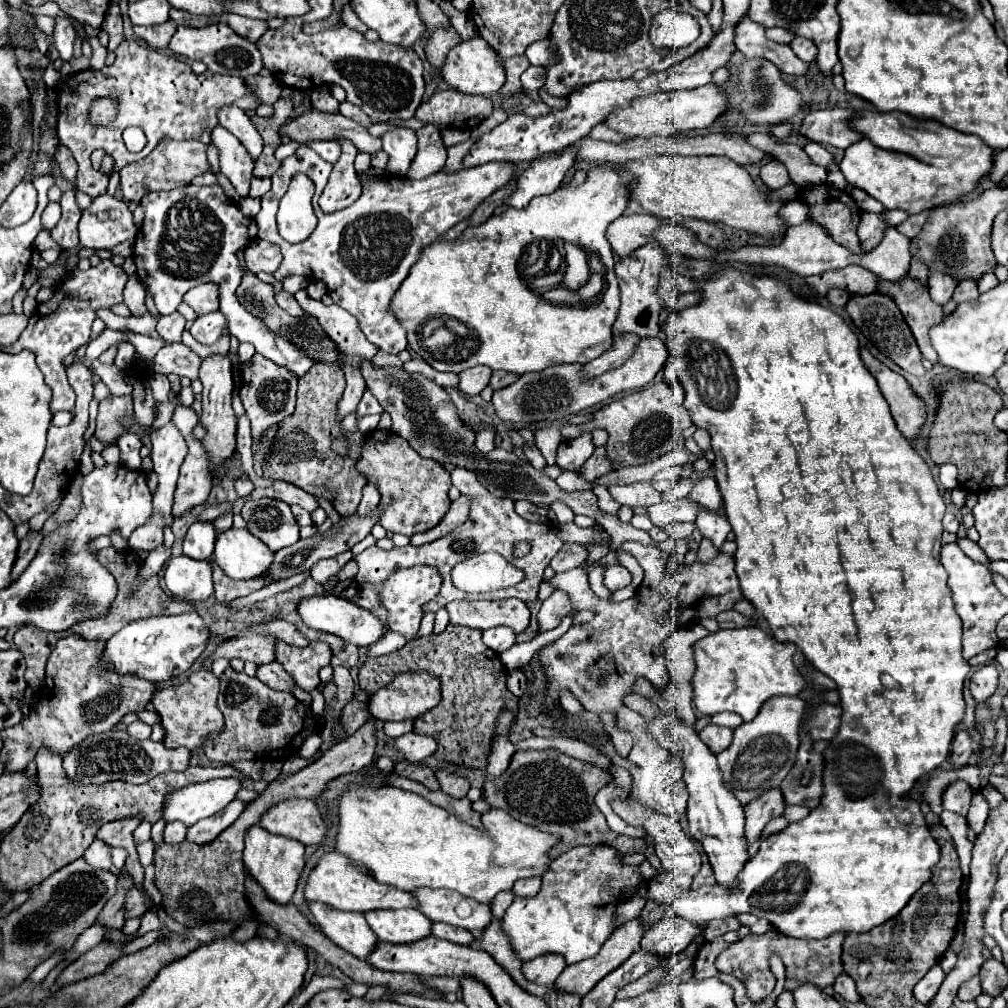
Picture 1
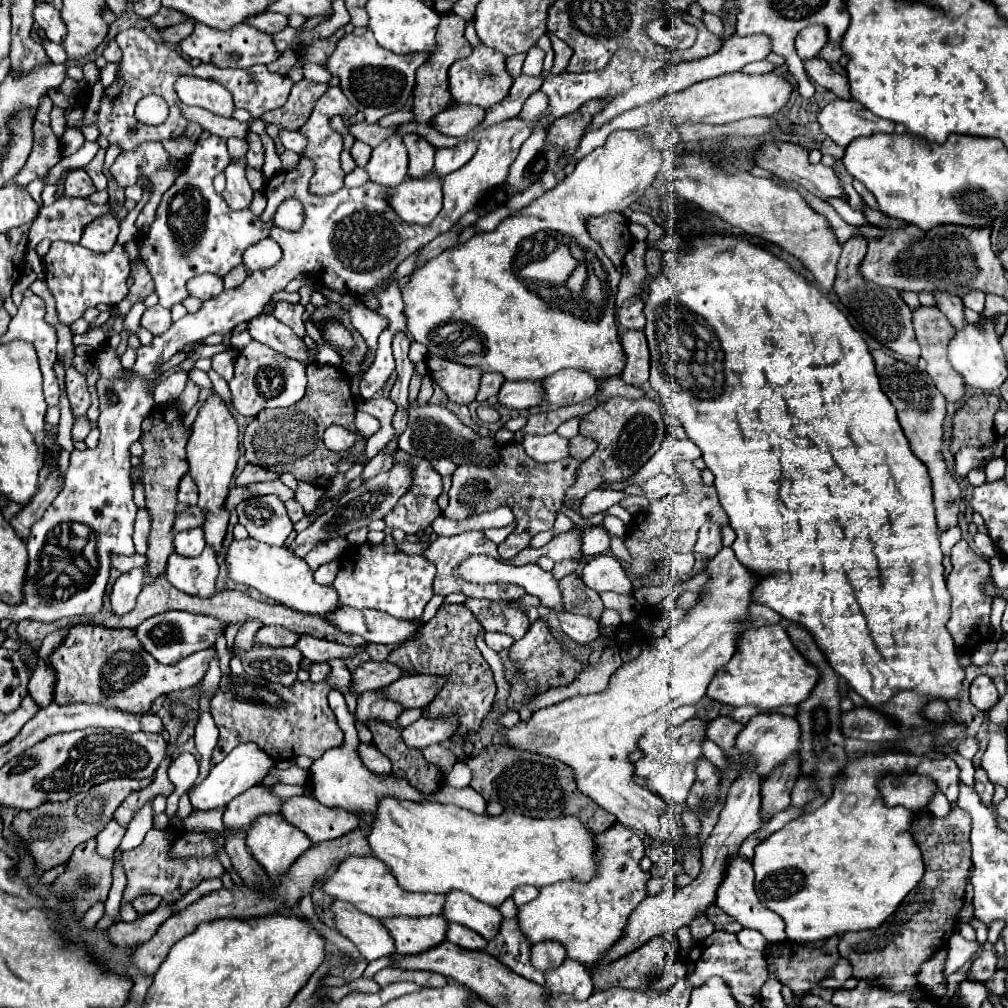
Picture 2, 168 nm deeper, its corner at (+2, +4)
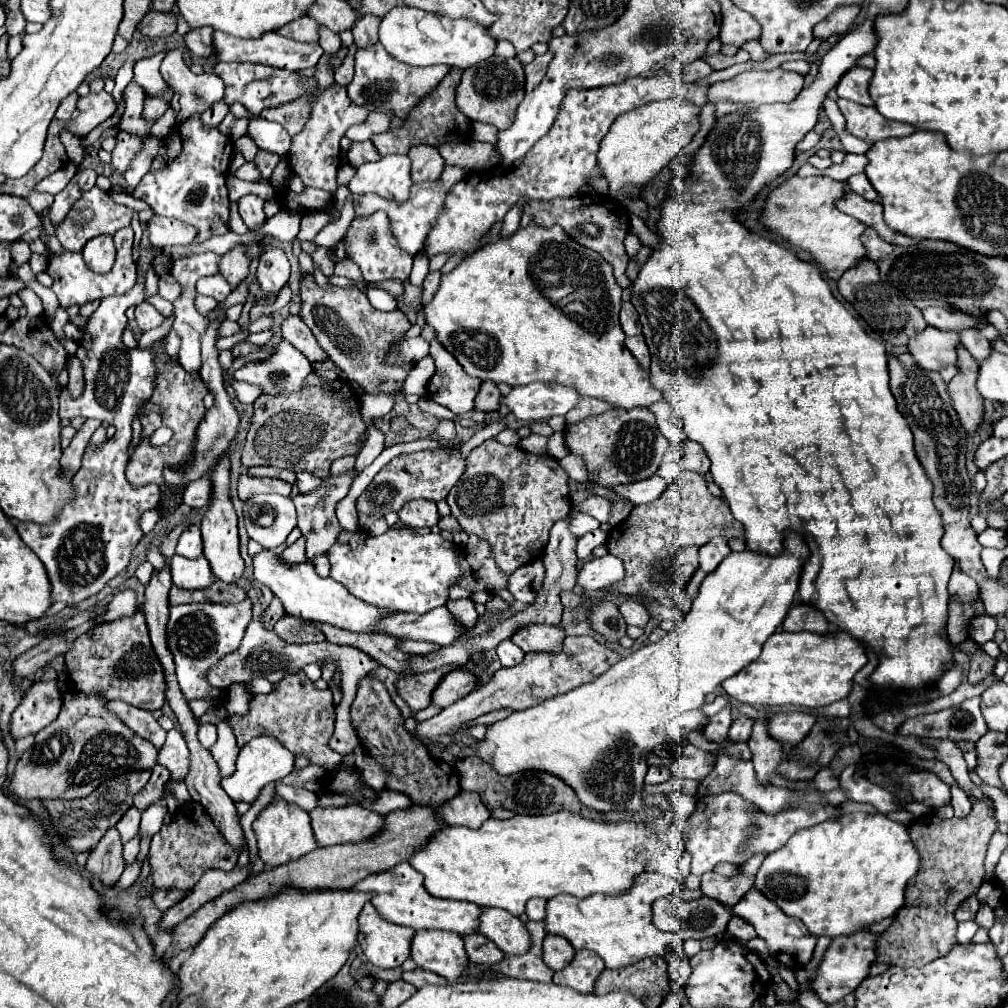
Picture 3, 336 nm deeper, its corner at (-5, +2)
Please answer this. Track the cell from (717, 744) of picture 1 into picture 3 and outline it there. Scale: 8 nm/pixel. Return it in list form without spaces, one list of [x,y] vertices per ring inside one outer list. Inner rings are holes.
[[[737,717],[729,729],[729,739],[735,743],[747,741],[751,735],[751,727],[753,727],[753,719],[749,717]]]

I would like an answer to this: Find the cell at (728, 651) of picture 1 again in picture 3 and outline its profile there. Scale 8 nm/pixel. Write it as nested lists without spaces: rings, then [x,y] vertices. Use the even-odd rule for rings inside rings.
[[[799,631],[773,633],[761,655],[741,669],[731,681],[723,681],[727,695],[747,705],[807,705],[827,707],[839,699],[849,697],[853,689],[853,675],[867,663],[865,649],[859,639],[849,633],[835,631],[827,635]]]

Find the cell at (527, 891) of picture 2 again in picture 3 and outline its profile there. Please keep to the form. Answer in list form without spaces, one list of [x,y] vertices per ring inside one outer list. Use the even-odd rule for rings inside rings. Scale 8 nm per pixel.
[[[531,899],[529,903],[527,903],[527,917],[531,919],[531,921],[543,921],[545,919],[545,901],[539,901],[539,899]]]

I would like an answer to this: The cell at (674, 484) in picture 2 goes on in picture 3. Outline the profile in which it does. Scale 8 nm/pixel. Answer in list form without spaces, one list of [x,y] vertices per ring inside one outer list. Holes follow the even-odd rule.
[[[653,475],[649,479],[643,479],[643,481],[637,481],[637,483],[627,483],[627,485],[615,485],[611,487],[613,493],[633,501],[635,505],[641,505],[641,503],[651,503],[655,501],[663,489],[667,489],[667,481],[661,479],[659,475]]]

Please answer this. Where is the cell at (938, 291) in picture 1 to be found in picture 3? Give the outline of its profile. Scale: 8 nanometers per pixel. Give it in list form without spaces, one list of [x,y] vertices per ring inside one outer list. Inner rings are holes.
[[[977,329],[961,331],[961,343],[977,361],[985,361],[991,355],[991,343]]]

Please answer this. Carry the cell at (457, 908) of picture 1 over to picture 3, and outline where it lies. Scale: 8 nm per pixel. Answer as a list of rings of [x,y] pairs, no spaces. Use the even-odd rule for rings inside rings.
[[[483,909],[479,931],[487,935],[505,955],[523,955],[531,947],[531,937],[519,917],[501,909]]]

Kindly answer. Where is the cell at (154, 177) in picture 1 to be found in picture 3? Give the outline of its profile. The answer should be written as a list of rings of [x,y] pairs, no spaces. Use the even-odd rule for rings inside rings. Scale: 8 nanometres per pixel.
[[[125,131],[117,133],[117,145],[113,149],[113,161],[111,161],[117,173],[125,173],[127,165],[137,155],[137,151],[141,149],[141,145],[143,145],[143,141],[137,139],[135,135],[129,135]]]

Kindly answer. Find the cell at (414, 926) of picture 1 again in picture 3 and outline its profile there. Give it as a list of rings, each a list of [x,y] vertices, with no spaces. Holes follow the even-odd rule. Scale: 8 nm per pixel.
[[[419,931],[413,937],[411,959],[427,971],[445,977],[449,983],[459,981],[469,967],[469,955],[463,947],[463,939],[457,933],[447,931]]]

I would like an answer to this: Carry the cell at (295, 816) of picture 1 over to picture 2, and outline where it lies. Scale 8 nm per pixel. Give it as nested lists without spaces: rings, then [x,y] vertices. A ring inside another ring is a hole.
[[[306,795],[290,797],[282,803],[280,815],[306,833],[312,843],[322,843],[328,839],[342,837],[356,829],[358,815],[348,813],[346,809],[338,807],[324,807],[316,799],[310,799]]]

